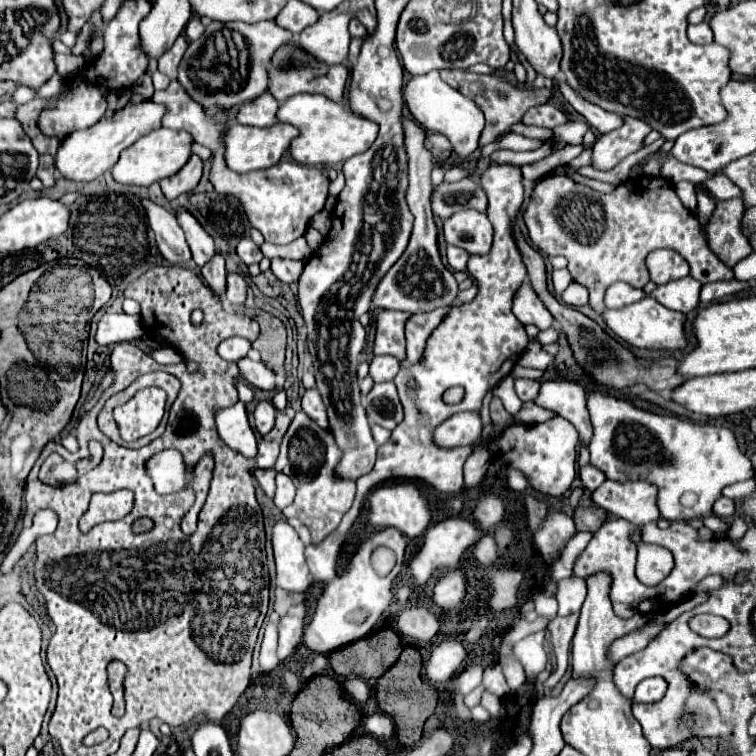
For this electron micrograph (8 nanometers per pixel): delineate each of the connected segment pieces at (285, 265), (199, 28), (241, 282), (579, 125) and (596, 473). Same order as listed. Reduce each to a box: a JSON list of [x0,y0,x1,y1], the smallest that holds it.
[[271,259,303,283],[185,18,205,41],[225,273,247,305],[553,121,587,145],[579,463,607,491]]

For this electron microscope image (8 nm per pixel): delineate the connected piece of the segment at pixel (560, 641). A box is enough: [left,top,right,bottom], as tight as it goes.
[545,613,579,695]

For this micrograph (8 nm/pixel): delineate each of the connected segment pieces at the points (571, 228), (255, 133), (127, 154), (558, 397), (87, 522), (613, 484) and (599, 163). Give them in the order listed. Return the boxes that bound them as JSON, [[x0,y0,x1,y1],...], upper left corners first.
[[523,175,733,313],[225,123,299,173],[111,127,195,187],[535,379,593,443],[79,491,135,533],[591,479,661,527],[593,117,651,169]]

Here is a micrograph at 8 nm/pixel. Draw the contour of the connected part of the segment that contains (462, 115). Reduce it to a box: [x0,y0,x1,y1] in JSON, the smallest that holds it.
[403,71,485,157]

